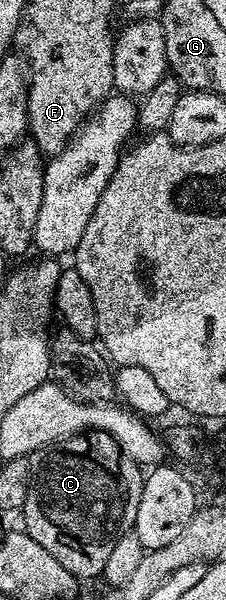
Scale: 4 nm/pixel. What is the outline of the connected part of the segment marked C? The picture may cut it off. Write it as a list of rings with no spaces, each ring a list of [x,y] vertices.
[[[86,430],[76,435],[64,436],[64,438],[56,440],[46,447],[34,449],[29,459],[31,461],[31,485],[29,486],[29,494],[25,498],[25,506],[21,509],[22,527],[33,538],[33,542],[37,542],[37,546],[45,546],[45,550],[49,550],[49,554],[53,554],[53,558],[57,558],[57,562],[61,562],[61,566],[65,566],[80,581],[91,580],[94,576],[96,578],[102,577],[105,570],[105,561],[109,559],[113,546],[117,546],[119,539],[128,535],[134,529],[137,506],[141,502],[141,490],[145,479],[140,465],[124,456],[120,442],[111,433],[98,430]]]

